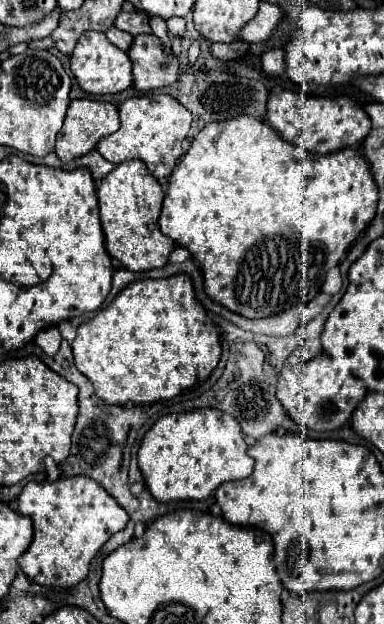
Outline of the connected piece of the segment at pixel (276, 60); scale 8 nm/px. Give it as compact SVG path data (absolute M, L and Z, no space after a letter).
M274 47L262 55L262 67L270 75L280 75L284 71L284 49Z

